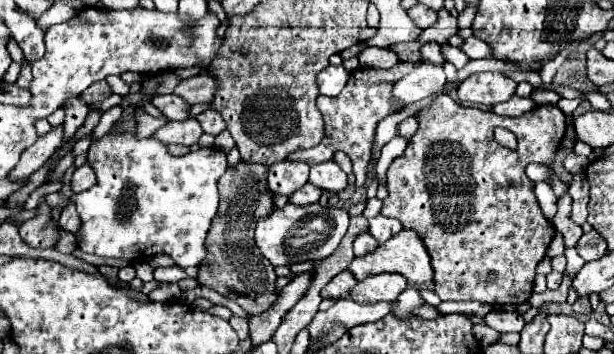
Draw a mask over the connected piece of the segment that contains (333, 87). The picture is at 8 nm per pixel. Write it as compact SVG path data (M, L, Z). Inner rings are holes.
M328 65L326 69L322 69L318 73L318 87L320 87L320 93L322 95L328 95L328 97L334 97L338 95L344 85L348 81L348 71L340 65L340 67L332 67Z

